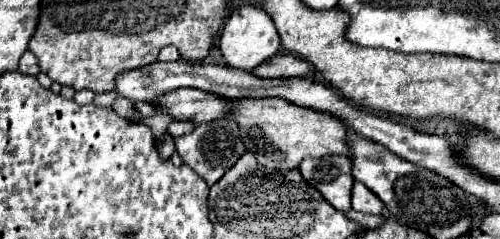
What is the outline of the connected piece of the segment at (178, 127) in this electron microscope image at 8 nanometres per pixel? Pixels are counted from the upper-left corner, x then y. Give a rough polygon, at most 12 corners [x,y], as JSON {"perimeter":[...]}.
{"perimeter":[[171,122],[167,134],[175,138],[191,132],[197,124],[193,122]]}

